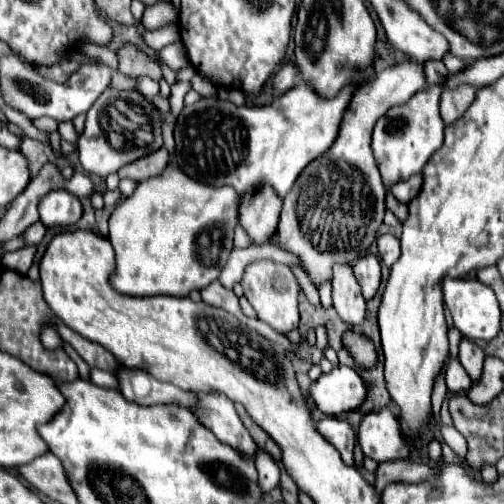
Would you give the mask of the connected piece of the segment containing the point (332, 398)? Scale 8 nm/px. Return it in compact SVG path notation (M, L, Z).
M338 365L310 385L310 397L324 413L348 413L356 411L364 403L366 383L354 369Z

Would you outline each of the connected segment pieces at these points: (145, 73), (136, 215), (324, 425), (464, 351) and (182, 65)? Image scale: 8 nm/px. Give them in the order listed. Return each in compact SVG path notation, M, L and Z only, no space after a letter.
M126 45L118 51L120 57L120 73L124 73L126 77L138 79L138 77L150 77L156 83L160 83L162 79L162 69L158 67L158 63L150 61L144 53L140 53L138 49L134 49L132 45Z
M168 163L160 177L140 181L134 193L124 199L110 217L110 243L116 251L116 271L112 285L126 295L174 295L188 297L192 289L204 289L218 279L228 261L238 225L238 193L230 187L214 189L186 177L176 163Z
M324 417L318 423L318 431L326 441L330 441L338 453L342 455L342 461L346 465L354 465L354 445L356 445L356 435L352 425L342 419L342 417Z
M462 339L460 341L460 363L462 367L466 369L466 373L470 375L472 383L478 383L480 377L482 377L482 363L484 363L484 351L474 345L472 341L468 339Z
M174 43L174 45L168 45L162 51L158 51L158 61L162 65L170 67L174 73L190 67L190 61L186 57L186 49L182 43Z

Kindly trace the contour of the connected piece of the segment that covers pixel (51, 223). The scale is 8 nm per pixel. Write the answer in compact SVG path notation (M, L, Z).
M56 189L46 193L38 203L40 223L46 227L66 227L74 225L82 215L82 205L76 195L66 193L66 189Z

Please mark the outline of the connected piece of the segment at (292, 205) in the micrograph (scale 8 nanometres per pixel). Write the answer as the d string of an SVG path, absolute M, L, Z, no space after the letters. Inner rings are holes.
M404 61L380 69L376 77L362 83L342 119L336 143L300 173L290 193L284 197L282 217L276 231L280 247L302 259L304 271L314 285L330 281L336 263L356 261L376 239L384 217L386 189L370 149L372 129L390 107L402 105L424 87L426 75L418 61Z

